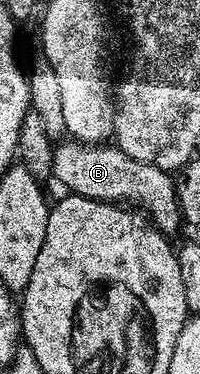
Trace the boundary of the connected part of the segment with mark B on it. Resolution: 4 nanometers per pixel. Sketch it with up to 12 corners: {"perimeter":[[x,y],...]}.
{"perimeter":[[116,145],[53,148],[66,192],[140,205],[170,237],[183,227],[174,176]]}

